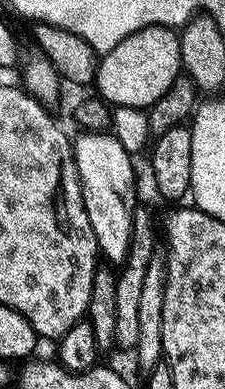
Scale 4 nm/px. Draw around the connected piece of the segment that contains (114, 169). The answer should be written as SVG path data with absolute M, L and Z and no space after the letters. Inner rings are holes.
M84 133L81 136L80 140L75 140L74 150L80 183L84 186L86 213L90 217L94 237L98 237L101 256L109 264L123 265L131 252L133 215L138 206L134 159L112 133Z

